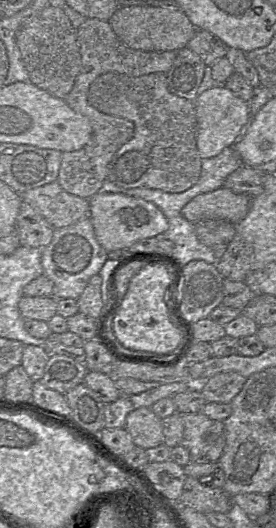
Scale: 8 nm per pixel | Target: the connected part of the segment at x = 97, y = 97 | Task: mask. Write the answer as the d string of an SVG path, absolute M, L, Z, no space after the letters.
M87 18L77 28L77 42L81 55L81 70L65 101L75 112L87 117L92 126L90 141L81 149L64 152L58 173L57 182L70 194L89 199L98 193L107 177L107 169L116 152L134 135L134 123L128 119L107 114L107 109L114 109L117 105L118 81L125 81L123 77L139 77L150 73L167 73L172 67L177 51L142 51L126 46L115 34L108 21L97 18Z

